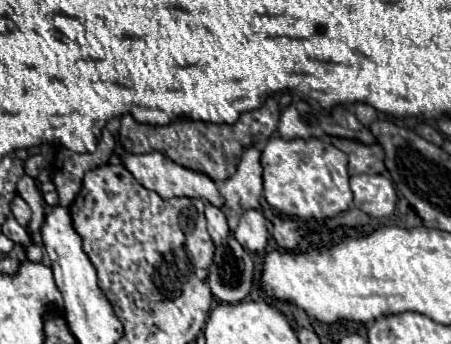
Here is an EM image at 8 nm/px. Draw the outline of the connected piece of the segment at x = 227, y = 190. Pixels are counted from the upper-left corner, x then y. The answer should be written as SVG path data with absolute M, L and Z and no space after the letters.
M255 147L245 149L241 163L237 165L237 173L218 185L225 200L222 211L227 217L231 237L234 237L241 213L261 207L263 169L259 157L261 153Z

